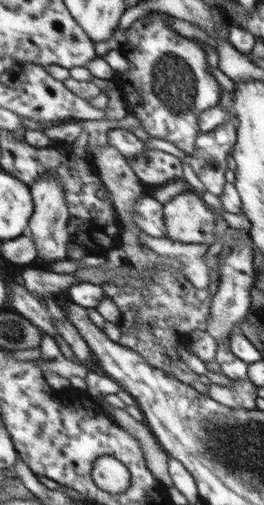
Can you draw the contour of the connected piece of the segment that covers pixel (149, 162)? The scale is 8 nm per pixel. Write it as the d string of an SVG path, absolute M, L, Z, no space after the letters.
M146 149L138 157L127 157L132 172L142 182L150 185L164 185L183 177L181 159L158 149Z

